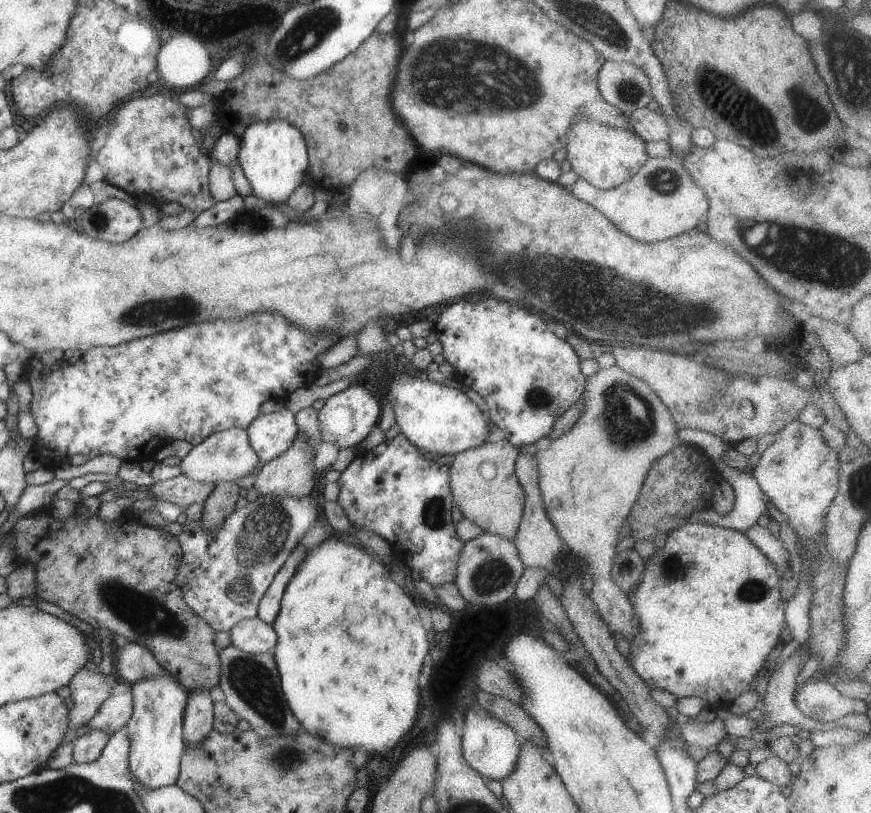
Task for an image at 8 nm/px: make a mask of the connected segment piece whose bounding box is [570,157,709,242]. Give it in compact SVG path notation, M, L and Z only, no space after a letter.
M649 157L630 180L611 189L596 188L579 178L570 191L604 214L620 232L644 242L660 242L694 230L709 209L706 192L692 180L678 158Z

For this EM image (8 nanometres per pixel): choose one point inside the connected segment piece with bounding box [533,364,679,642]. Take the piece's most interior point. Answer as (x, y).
(589, 478)

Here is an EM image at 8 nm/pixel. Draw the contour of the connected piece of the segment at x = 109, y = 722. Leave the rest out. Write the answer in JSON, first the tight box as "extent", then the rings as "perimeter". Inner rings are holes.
{"extent":[88,692,134,735],"perimeter":[[[132,692],[110,695],[110,698],[100,704],[100,710],[89,720],[88,726],[100,728],[110,735],[122,729],[130,720],[133,713],[134,696]]]}

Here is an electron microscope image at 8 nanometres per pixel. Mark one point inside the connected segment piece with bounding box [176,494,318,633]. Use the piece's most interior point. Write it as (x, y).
(223, 575)

